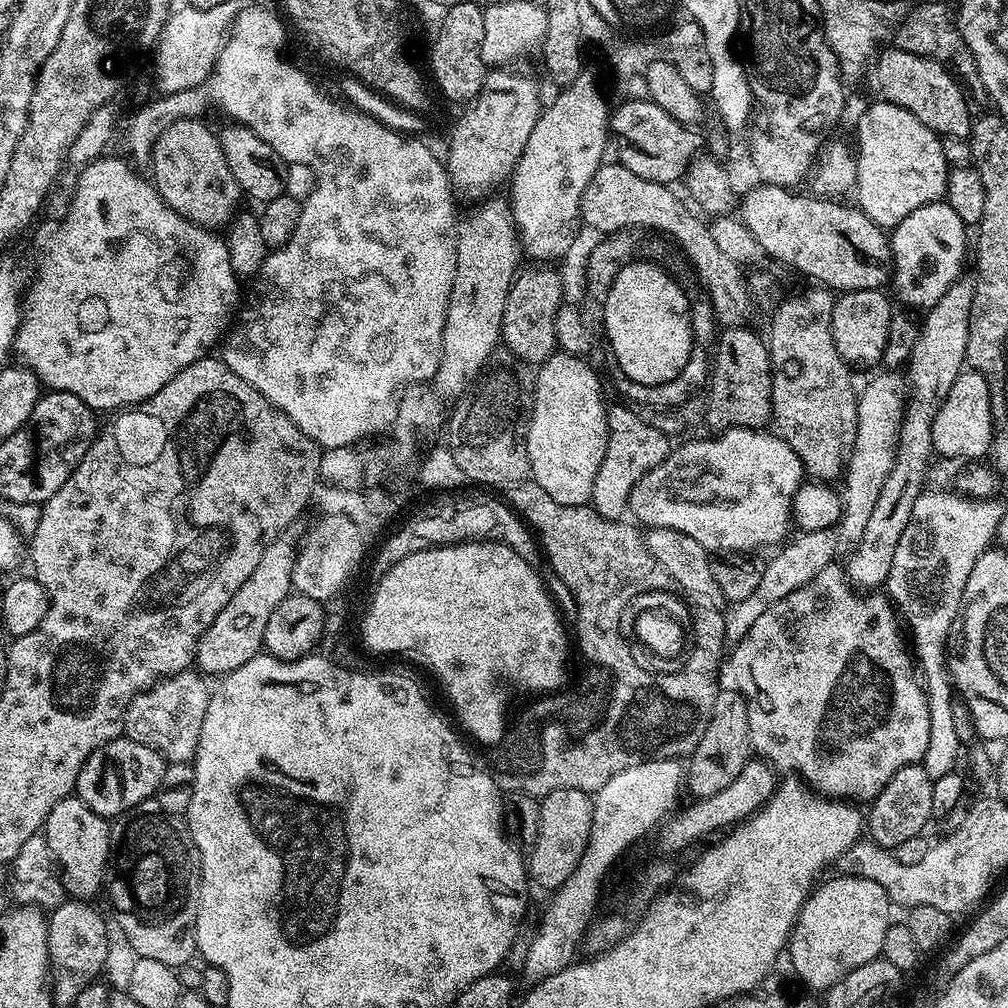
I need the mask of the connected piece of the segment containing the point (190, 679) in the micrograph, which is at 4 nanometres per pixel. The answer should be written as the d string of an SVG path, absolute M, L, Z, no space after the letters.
M189 670L165 676L153 688L139 692L124 712L123 735L134 742L142 742L142 746L150 746L169 765L187 765L195 761L198 738L202 734L202 718L206 718L210 695L210 684L208 688L207 682L209 683L199 671Z

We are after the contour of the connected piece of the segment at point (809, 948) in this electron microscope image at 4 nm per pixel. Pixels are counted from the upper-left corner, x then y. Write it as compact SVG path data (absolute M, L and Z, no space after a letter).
M839 875L813 887L800 908L800 917L792 927L786 949L787 955L792 955L793 970L810 987L821 990L833 988L846 974L858 970L858 966L877 959L890 923L890 901L878 882L861 876Z

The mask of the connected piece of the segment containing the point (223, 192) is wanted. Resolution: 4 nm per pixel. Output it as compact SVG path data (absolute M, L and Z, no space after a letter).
M200 118L175 120L162 130L152 147L151 179L156 185L156 193L175 212L204 228L220 230L236 216L242 193L234 174L230 174L230 166L226 166L219 135L211 132L204 122Z

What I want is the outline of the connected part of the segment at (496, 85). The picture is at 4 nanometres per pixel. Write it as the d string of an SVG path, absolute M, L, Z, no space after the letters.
M508 66L493 67L487 73L479 96L463 109L465 112L459 113L462 123L454 132L452 156L444 160L453 189L459 195L461 192L469 196L472 202L487 197L497 189L494 187L511 177L542 111L540 88L535 78L512 70Z

